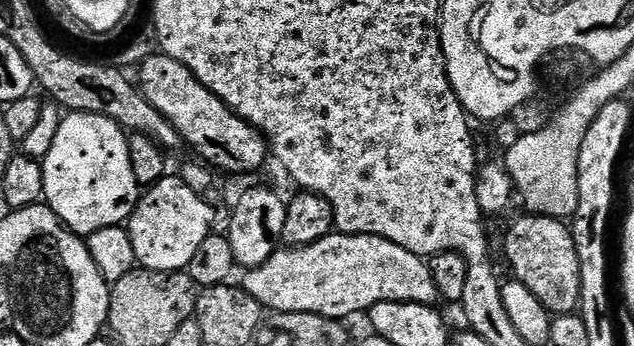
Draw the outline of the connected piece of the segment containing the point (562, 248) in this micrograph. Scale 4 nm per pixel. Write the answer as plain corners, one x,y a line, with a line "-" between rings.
540,214
522,216
507,230
507,239
503,242
503,250
507,253
507,262
511,265
514,281
525,284
551,315
575,314
579,309
581,296
581,264
577,264
577,244
573,244
570,225
558,218
546,218

